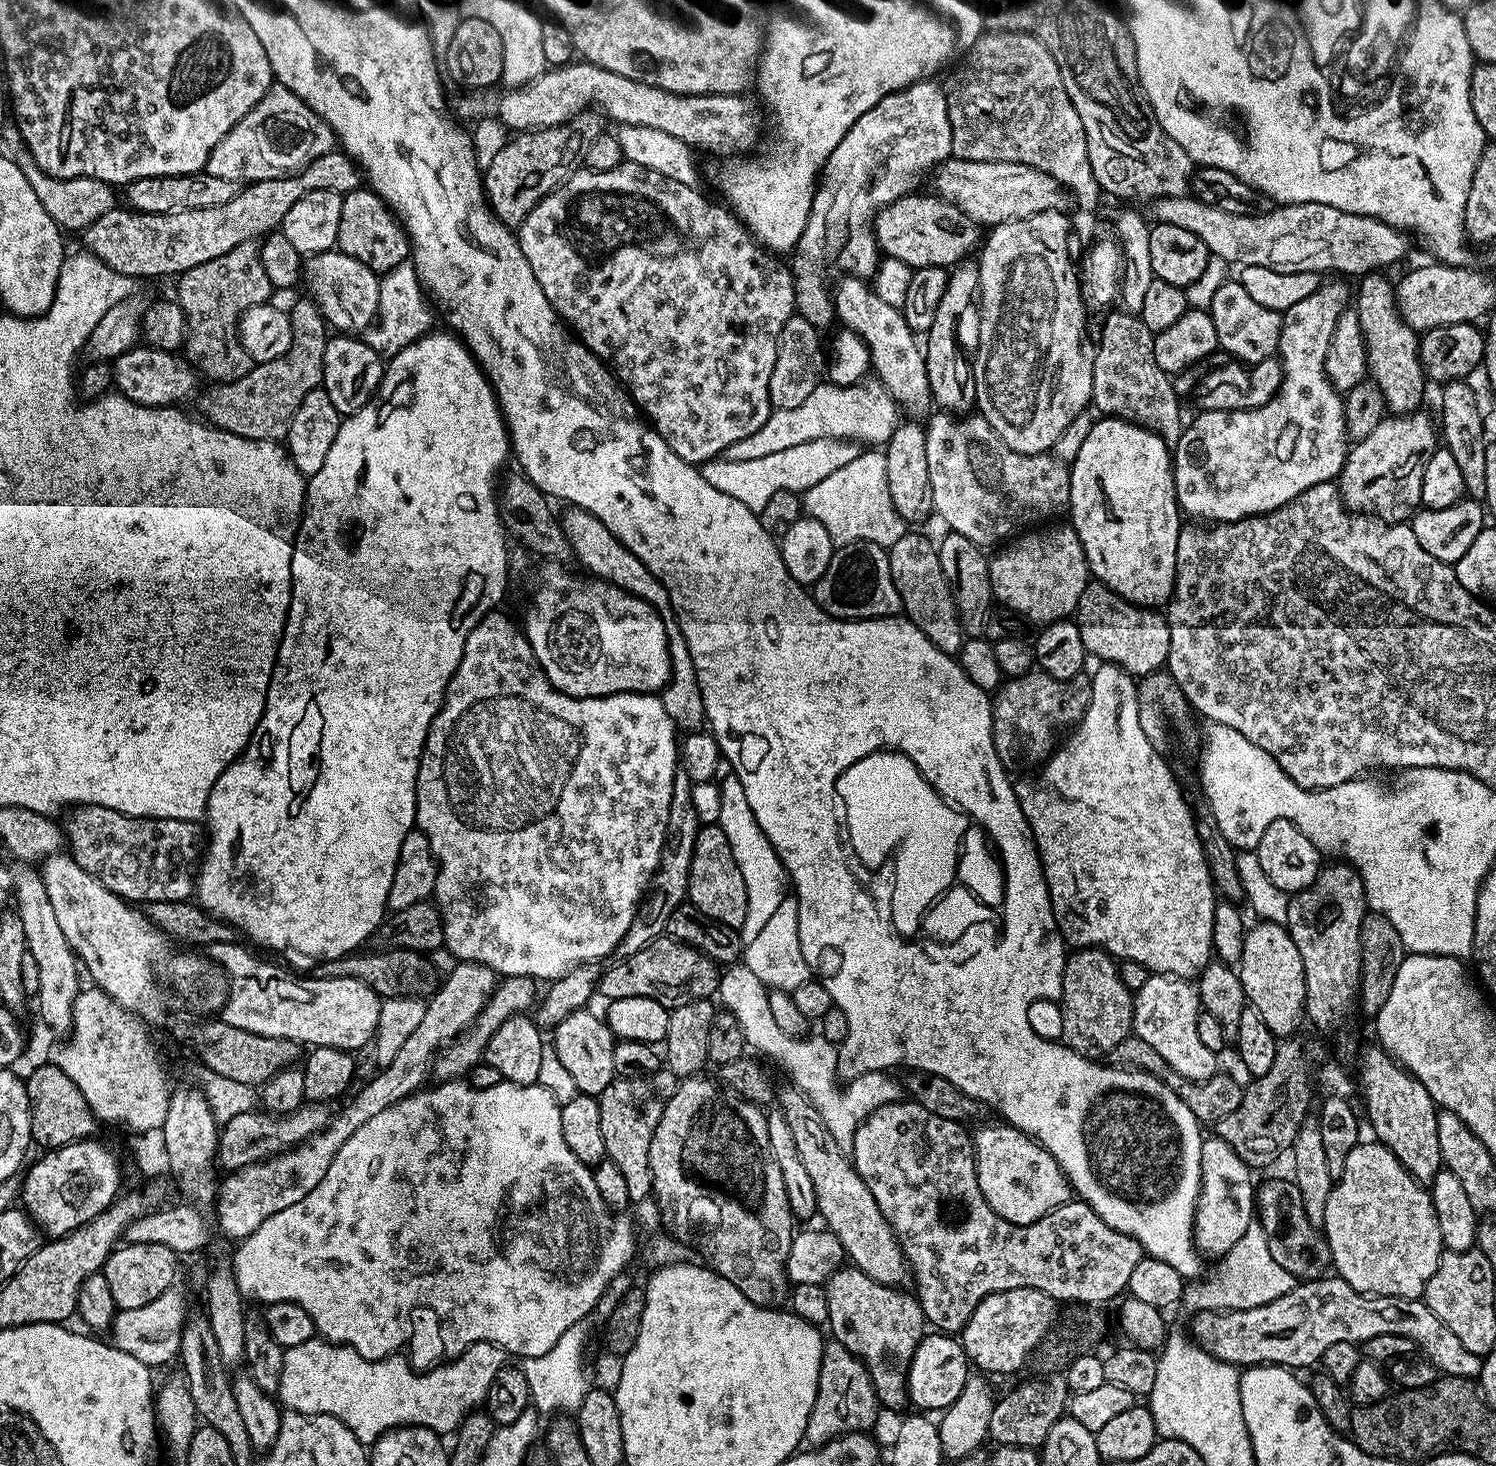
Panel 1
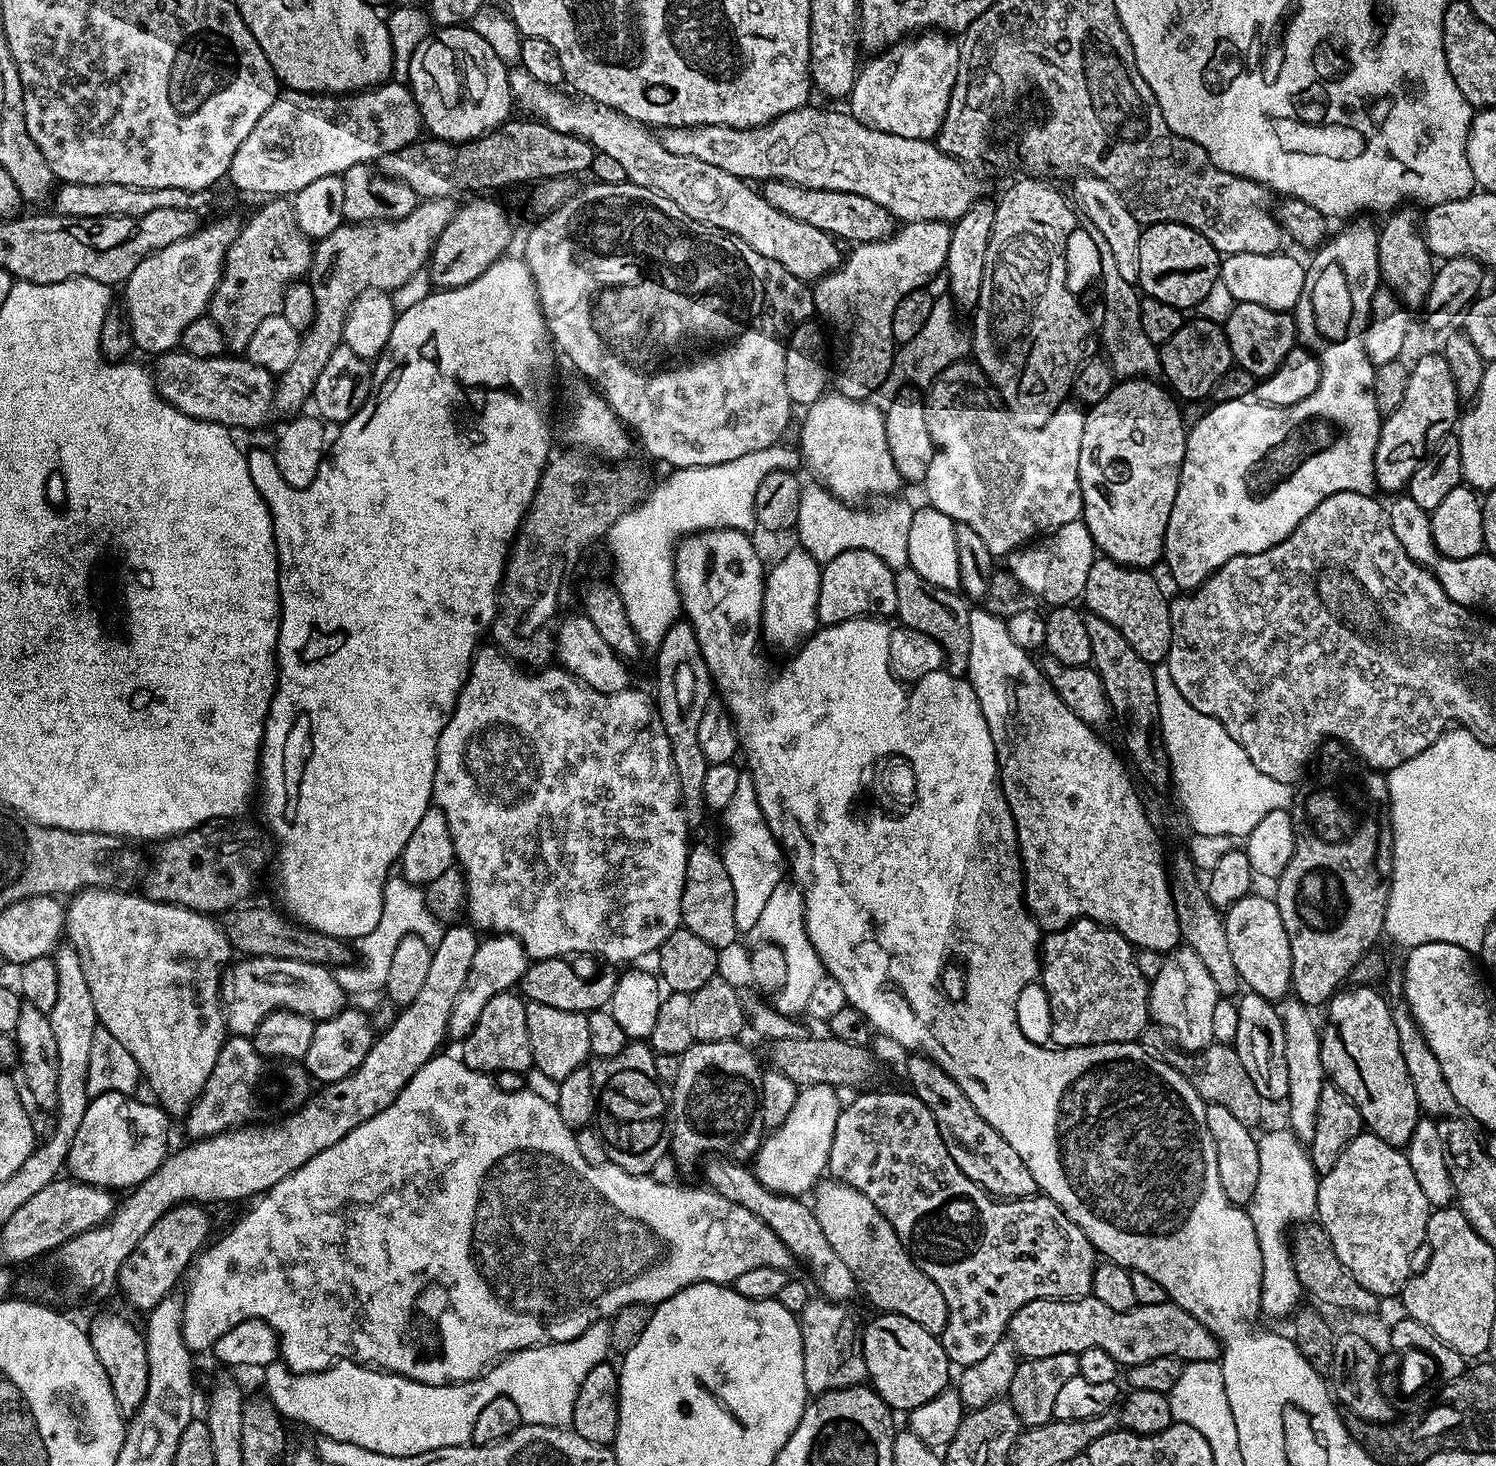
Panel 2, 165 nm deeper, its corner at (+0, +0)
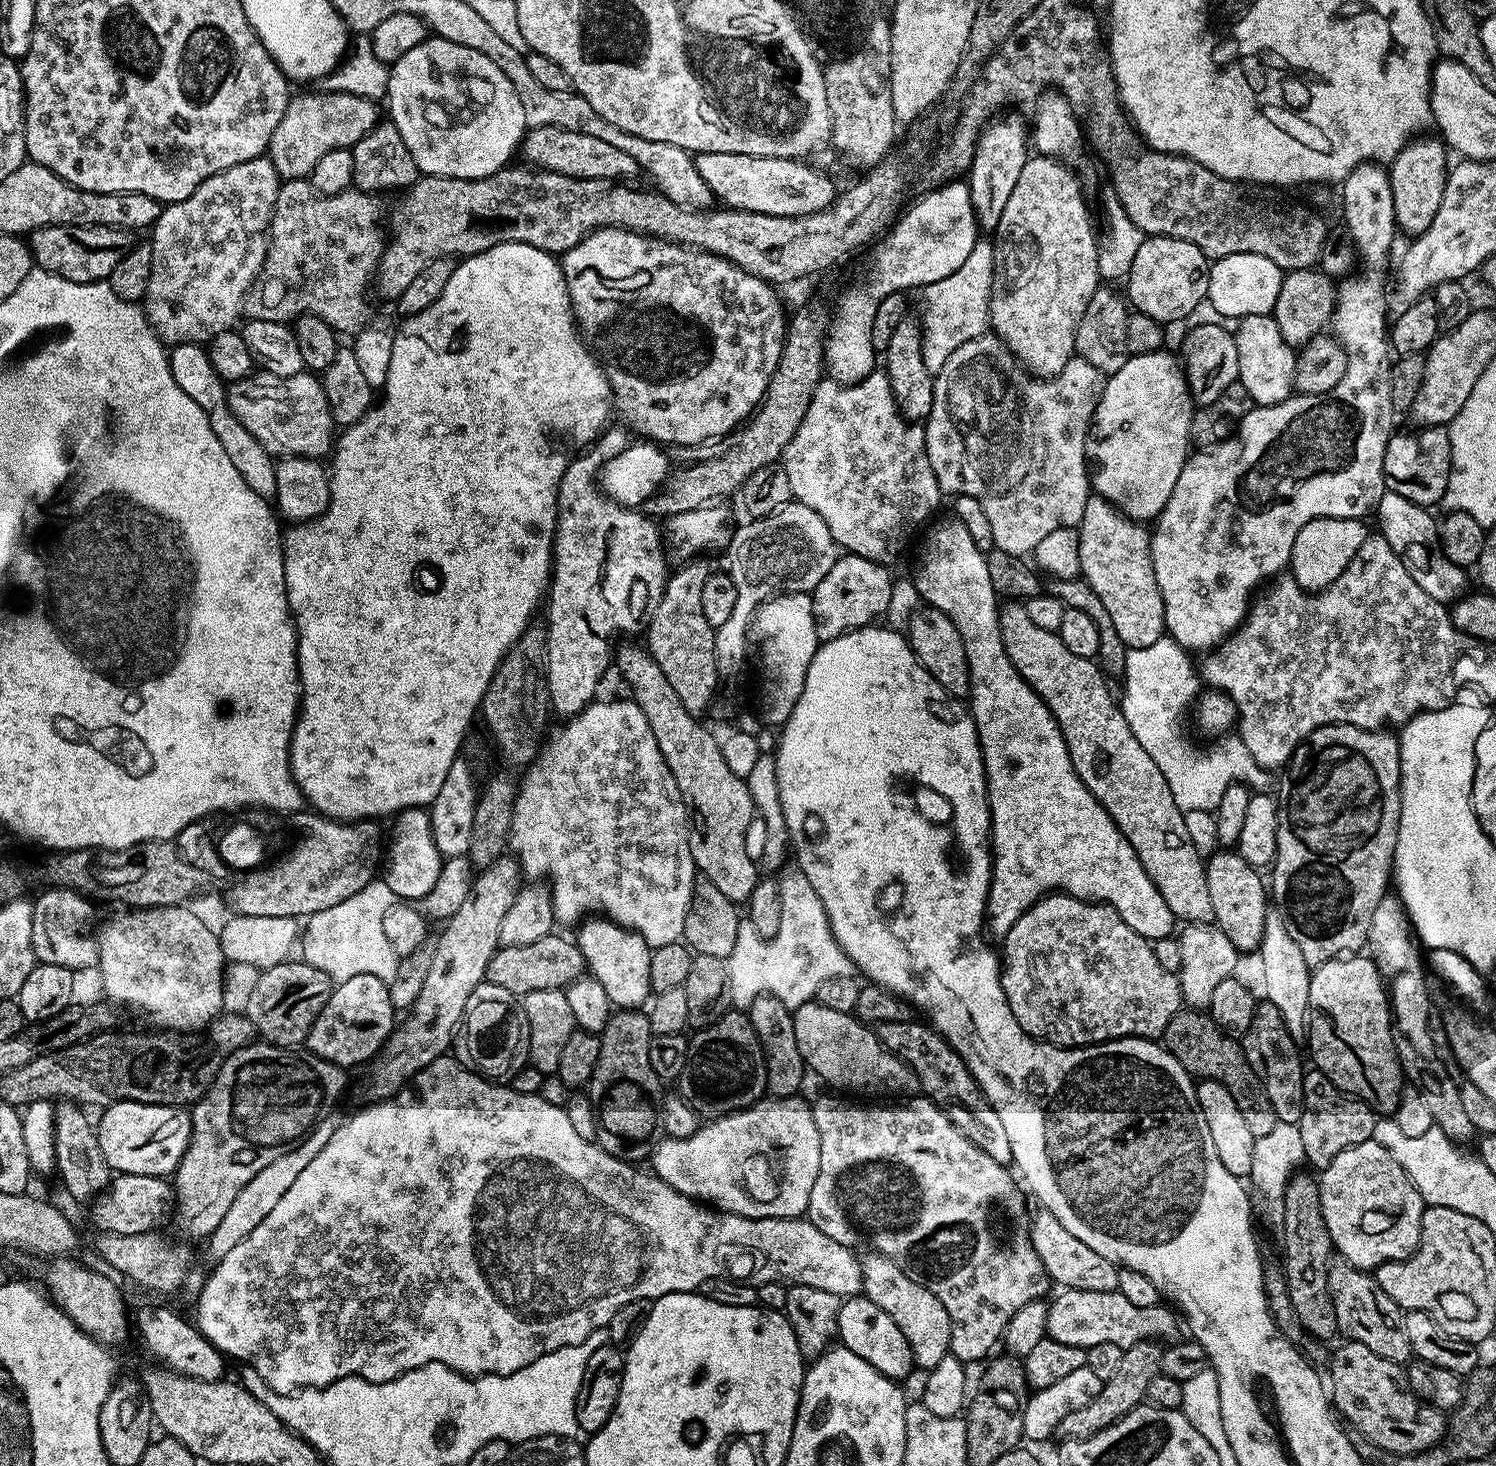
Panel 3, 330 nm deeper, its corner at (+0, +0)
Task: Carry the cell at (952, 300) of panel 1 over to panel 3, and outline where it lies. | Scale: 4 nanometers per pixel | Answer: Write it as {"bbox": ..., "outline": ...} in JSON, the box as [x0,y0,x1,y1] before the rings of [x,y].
{"bbox":[966,116,1030,234],"outline":[[[1020,116],[993,118],[985,124],[980,137],[976,140],[976,149],[972,165],[966,173],[966,183],[977,225],[988,234],[995,233],[998,222],[1002,222],[1002,210],[1006,210],[1006,201],[1014,191],[1014,185],[1022,174],[1022,166],[1030,159],[1030,128]]]}

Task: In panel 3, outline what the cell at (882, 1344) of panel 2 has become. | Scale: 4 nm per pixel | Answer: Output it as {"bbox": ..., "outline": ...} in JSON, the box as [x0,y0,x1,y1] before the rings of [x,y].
{"bbox":[836,1294,914,1382],"outline":[[[863,1294],[849,1296],[841,1303],[836,1330],[839,1343],[843,1347],[849,1348],[854,1354],[858,1354],[858,1358],[862,1358],[870,1366],[874,1366],[874,1370],[881,1372],[887,1380],[904,1382],[904,1379],[911,1372],[914,1372],[912,1351],[910,1350],[910,1342],[906,1342],[906,1334],[902,1334],[902,1330],[898,1330],[898,1322],[894,1322],[894,1318],[890,1318],[890,1314],[886,1314],[886,1310],[874,1306],[874,1302],[870,1302],[867,1296]]]}

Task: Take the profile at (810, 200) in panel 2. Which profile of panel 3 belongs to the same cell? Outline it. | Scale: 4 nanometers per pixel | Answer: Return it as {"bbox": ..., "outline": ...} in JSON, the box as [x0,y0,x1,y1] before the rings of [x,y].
{"bbox":[694,152,838,216],"outline":[[[697,152],[694,156],[702,182],[710,186],[713,197],[729,208],[771,216],[801,216],[824,212],[836,201],[838,187],[828,176],[804,164],[803,159],[766,158],[750,154]]]}

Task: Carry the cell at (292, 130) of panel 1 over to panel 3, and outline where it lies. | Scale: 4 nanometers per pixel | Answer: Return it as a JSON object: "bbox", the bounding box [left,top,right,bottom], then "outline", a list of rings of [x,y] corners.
{"bbox":[266,90,378,180],"outline":[[[312,90],[312,92],[306,93],[305,96],[293,95],[286,106],[286,114],[282,114],[282,122],[278,122],[278,130],[274,130],[274,134],[270,138],[266,155],[272,161],[274,170],[278,170],[278,174],[284,180],[311,177],[314,166],[318,166],[318,158],[330,154],[330,150],[352,149],[363,136],[370,134],[372,127],[378,123],[376,106],[378,104],[375,99],[358,97],[344,92]]]}

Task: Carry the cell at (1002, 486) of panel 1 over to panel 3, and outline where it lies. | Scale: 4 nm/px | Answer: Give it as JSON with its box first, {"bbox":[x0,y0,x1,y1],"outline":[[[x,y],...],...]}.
{"bbox":[923,334,1105,557],"outline":[[[985,334],[978,338],[970,338],[970,342],[958,346],[950,358],[942,366],[940,372],[935,373],[932,381],[934,402],[930,406],[930,414],[923,425],[926,454],[930,458],[930,466],[934,470],[934,478],[938,478],[941,493],[952,492],[953,497],[973,496],[982,502],[982,510],[986,510],[986,519],[990,521],[990,530],[994,534],[995,547],[1001,548],[1006,554],[1027,557],[1035,553],[1038,542],[1046,538],[1053,530],[1076,528],[1082,522],[1082,514],[1086,510],[1086,502],[1090,495],[1090,465],[1088,462],[1088,434],[1092,430],[1092,416],[1096,412],[1098,402],[1102,398],[1105,375],[1094,370],[1090,362],[1073,358],[1062,366],[1057,376],[1041,378],[1033,376],[1023,364],[1017,360],[1015,354],[1008,349],[1004,341],[995,334]]]}

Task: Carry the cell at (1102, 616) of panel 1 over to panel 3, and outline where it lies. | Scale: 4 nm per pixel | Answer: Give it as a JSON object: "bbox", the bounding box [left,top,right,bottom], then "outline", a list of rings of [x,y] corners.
{"bbox":[1078,494,1166,649],"outline":[[[1092,494],[1086,502],[1078,531],[1080,576],[1106,606],[1125,649],[1151,646],[1161,640],[1166,634],[1164,603],[1158,590],[1158,578],[1154,578],[1149,529],[1141,521],[1125,516],[1108,500]]]}

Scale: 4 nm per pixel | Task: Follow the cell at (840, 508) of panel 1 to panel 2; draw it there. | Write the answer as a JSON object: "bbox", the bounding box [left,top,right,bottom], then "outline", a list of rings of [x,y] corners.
{"bbox":[795,482,915,570],"outline":[[[818,482],[801,487],[801,501],[798,506],[798,522],[795,531],[797,543],[821,564],[828,563],[850,549],[866,549],[876,554],[893,570],[908,564],[911,519],[915,512],[913,505],[892,498],[878,510],[855,508],[838,500]]]}

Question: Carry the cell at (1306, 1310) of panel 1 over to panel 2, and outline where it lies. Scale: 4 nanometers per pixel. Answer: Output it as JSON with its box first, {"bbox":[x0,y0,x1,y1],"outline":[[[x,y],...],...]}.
{"bbox":[1006,1298,1222,1366],"outline":[[[1095,1298],[1035,1300],[1026,1302],[1010,1318],[1006,1336],[1015,1351],[1029,1360],[1101,1348],[1121,1366],[1150,1362],[1150,1358],[1162,1358],[1162,1354],[1174,1354],[1185,1362],[1216,1362],[1222,1351],[1214,1333],[1171,1302],[1142,1304],[1129,1312],[1119,1312]]]}

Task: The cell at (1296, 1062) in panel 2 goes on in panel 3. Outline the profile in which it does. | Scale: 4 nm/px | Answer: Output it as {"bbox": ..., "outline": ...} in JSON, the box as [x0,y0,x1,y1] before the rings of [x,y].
{"bbox":[1258,910,1312,1038],"outline":[[[1274,910],[1269,911],[1266,926],[1262,934],[1262,942],[1258,949],[1260,956],[1260,980],[1264,983],[1263,999],[1268,1000],[1282,1014],[1282,1022],[1286,1022],[1286,1030],[1297,1038],[1307,1037],[1308,1011],[1310,1010],[1310,978],[1312,968],[1302,958],[1302,950],[1290,938],[1282,918]]]}

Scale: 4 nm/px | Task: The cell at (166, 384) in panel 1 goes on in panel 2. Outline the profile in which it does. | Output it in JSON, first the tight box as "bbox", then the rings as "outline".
{"bbox":[151,350,276,430],"outline":[[[173,350],[164,352],[161,356],[155,357],[154,364],[156,368],[151,369],[152,379],[156,382],[156,393],[161,396],[170,406],[174,406],[182,414],[186,414],[195,420],[205,420],[206,422],[214,422],[215,424],[223,424],[229,430],[237,430],[236,428],[260,428],[268,420],[268,415],[273,415],[274,401],[276,399],[276,380],[273,373],[266,371],[262,366],[250,363],[246,358],[241,358],[236,354],[225,354],[215,356],[214,358],[194,358],[194,354],[186,354],[183,350]]]}

